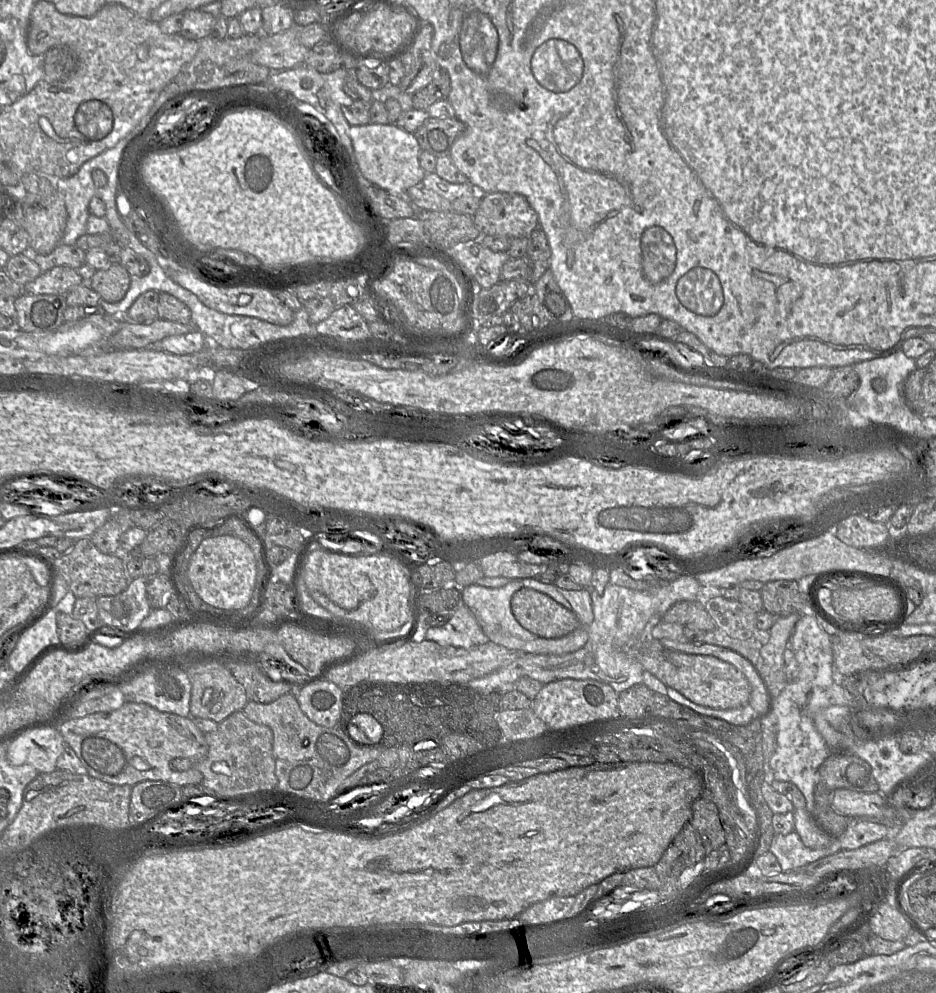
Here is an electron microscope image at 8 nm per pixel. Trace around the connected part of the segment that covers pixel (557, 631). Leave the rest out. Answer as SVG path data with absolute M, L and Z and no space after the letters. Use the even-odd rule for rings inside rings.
M531 588L514 593L511 611L523 628L542 638L560 638L579 627L579 619L572 610Z

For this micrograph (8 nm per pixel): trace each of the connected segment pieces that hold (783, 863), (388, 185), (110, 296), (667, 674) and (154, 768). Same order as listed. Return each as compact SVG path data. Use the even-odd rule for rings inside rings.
M795 831L786 835L775 834L769 849L777 858L782 872L798 870L839 850L842 849L832 845L823 849L808 848Z
M388 123L351 126L348 135L360 172L381 189L395 196L406 196L409 188L423 181L426 172L420 166L421 148L413 133Z
M113 263L108 269L97 270L88 284L102 300L116 303L124 298L130 282L127 270L119 263Z
M649 640L639 650L638 660L644 670L695 704L728 710L745 706L749 702L751 685L747 678L733 665L714 656L687 654L664 648L658 640Z
M125 702L120 708L113 711L68 719L60 724L58 729L66 747L75 752L86 768L87 774L104 782L133 786L142 781L153 780L165 781L183 787L203 781L203 774L194 763L205 760L208 754L208 742L205 733L194 724L191 717L162 712L145 703ZM176 758L189 759L192 761L192 768L184 771L174 769L173 760Z

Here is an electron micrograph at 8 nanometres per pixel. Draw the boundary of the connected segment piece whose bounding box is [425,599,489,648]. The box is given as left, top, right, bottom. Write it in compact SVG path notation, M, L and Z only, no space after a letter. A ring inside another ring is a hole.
M462 599L453 609L451 619L443 626L428 628L425 639L457 648L471 648L489 641L475 614L464 604Z

